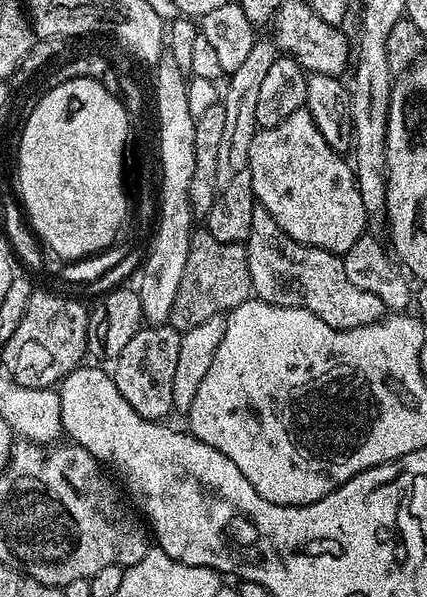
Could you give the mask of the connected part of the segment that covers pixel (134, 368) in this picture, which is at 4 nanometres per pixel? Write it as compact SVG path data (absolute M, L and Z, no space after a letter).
M169 323L147 324L139 329L136 335L132 335L128 347L124 347L124 351L120 351L120 355L113 362L112 376L116 387L120 391L120 395L124 395L128 407L132 407L132 411L136 411L136 415L149 421L162 421L166 419L169 413L175 412L174 400L172 399L172 382L176 376L176 359L180 356L181 342L182 333L173 329Z

